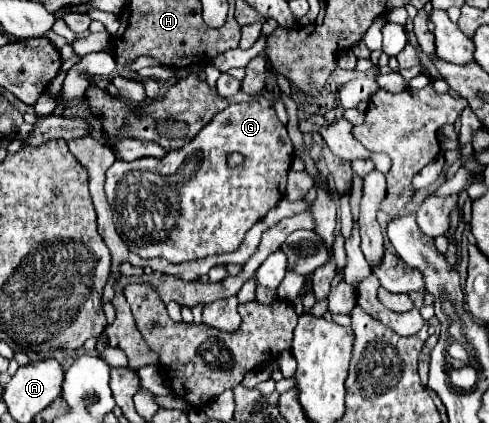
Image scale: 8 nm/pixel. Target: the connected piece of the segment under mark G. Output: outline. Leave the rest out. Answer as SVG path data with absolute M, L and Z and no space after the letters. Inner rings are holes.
M260 101L232 103L224 109L224 135L206 135L204 127L192 141L176 151L168 151L162 159L142 157L132 161L132 165L116 161L108 169L106 195L114 211L116 231L120 233L126 247L140 257L162 257L174 265L236 251L246 231L284 197L286 175L292 159L294 147L288 131L270 105ZM232 153L240 153L244 157L244 161L236 167L228 167L228 157Z

